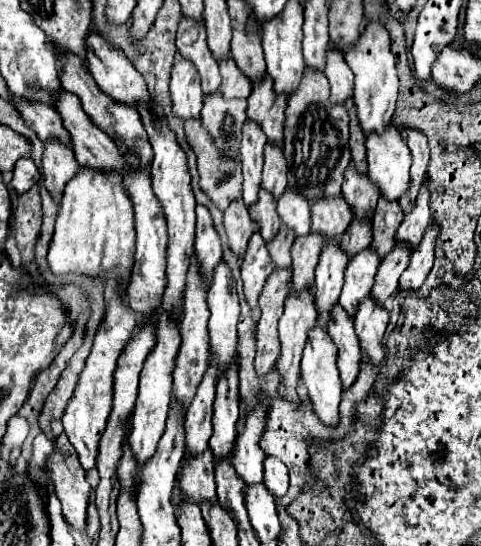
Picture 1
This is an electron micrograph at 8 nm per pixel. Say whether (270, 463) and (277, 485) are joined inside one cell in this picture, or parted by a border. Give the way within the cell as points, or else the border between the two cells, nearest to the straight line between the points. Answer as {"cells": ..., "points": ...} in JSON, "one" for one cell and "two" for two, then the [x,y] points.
{"cells":"one","points":[[272,478]]}

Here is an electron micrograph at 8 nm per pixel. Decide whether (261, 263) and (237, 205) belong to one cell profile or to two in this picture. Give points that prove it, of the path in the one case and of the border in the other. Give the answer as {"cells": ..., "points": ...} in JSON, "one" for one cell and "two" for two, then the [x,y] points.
{"cells":"two","points":[[241,260],[242,256],[245,254],[245,251],[247,250],[247,243],[250,241],[251,235],[253,235],[253,233],[256,233],[259,230]]}

